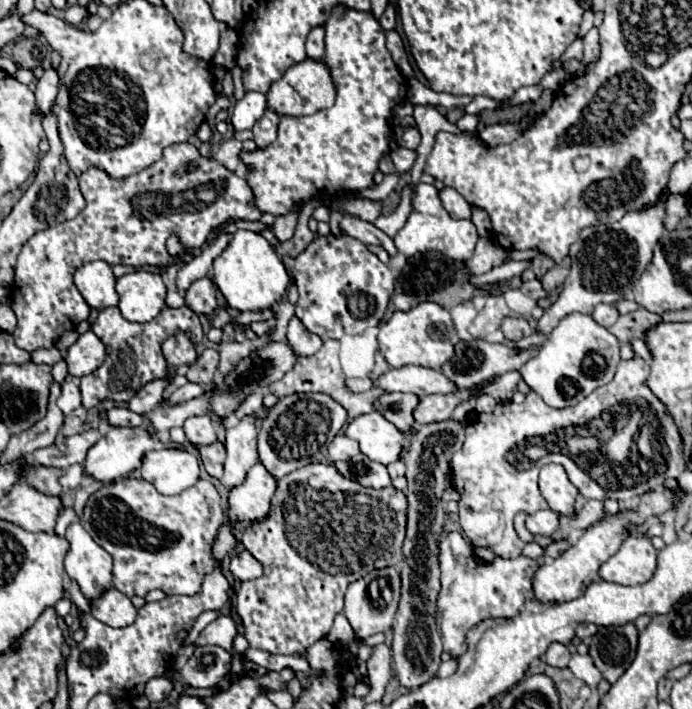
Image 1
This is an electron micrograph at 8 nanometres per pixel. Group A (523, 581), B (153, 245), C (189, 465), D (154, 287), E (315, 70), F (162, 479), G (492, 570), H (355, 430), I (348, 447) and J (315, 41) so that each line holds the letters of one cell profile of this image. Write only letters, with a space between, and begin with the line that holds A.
A G
B
C F
D
E
H
I
J

